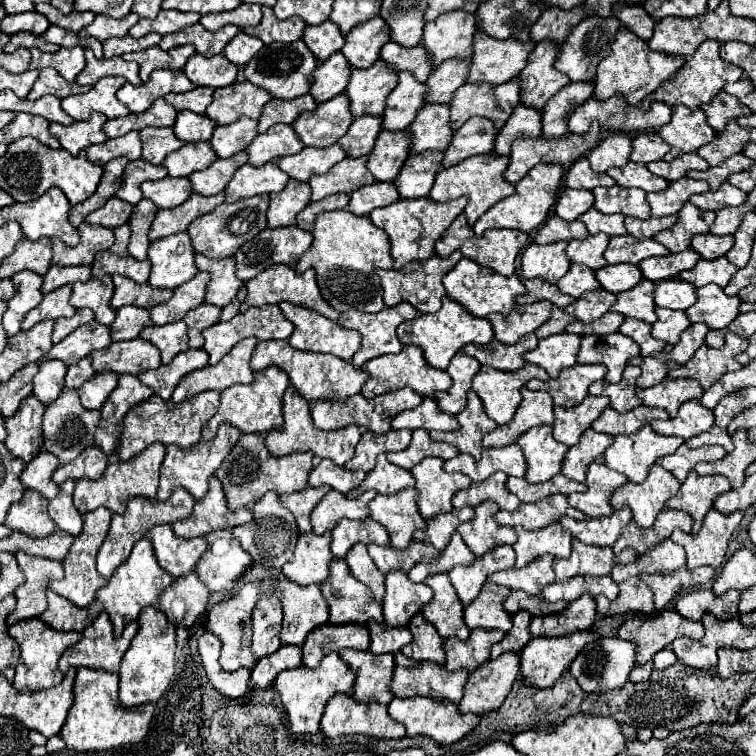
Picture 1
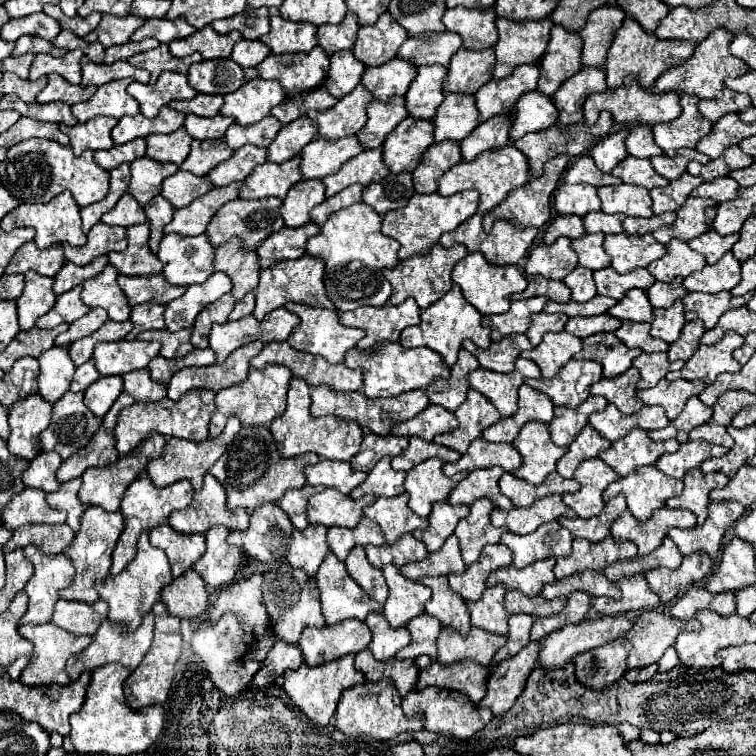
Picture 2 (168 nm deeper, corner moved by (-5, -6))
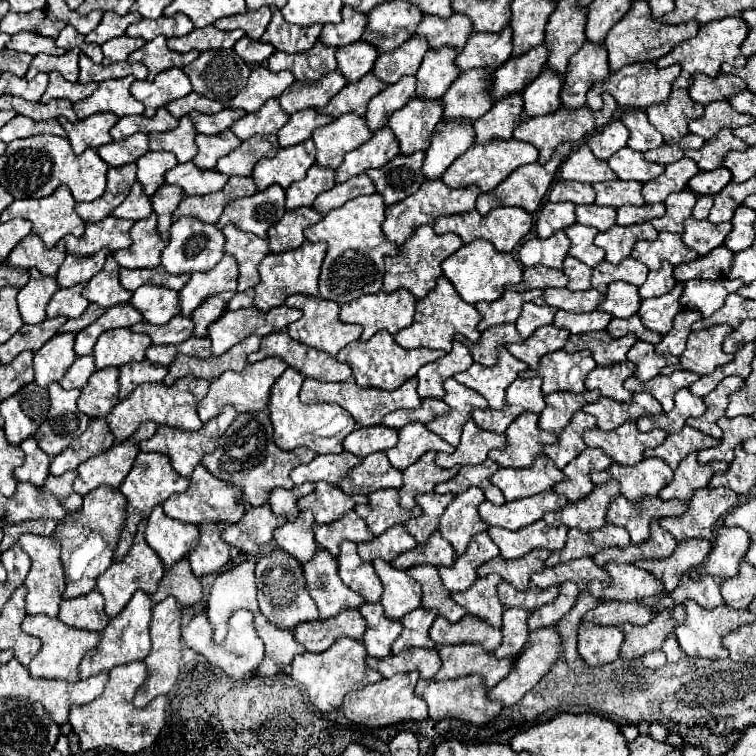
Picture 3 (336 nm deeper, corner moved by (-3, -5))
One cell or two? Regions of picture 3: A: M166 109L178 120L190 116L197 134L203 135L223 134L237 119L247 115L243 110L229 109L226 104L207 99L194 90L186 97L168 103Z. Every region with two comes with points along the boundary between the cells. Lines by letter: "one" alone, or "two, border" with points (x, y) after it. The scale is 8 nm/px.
A: two, border (226, 107), (214, 113), (192, 111), (189, 115)

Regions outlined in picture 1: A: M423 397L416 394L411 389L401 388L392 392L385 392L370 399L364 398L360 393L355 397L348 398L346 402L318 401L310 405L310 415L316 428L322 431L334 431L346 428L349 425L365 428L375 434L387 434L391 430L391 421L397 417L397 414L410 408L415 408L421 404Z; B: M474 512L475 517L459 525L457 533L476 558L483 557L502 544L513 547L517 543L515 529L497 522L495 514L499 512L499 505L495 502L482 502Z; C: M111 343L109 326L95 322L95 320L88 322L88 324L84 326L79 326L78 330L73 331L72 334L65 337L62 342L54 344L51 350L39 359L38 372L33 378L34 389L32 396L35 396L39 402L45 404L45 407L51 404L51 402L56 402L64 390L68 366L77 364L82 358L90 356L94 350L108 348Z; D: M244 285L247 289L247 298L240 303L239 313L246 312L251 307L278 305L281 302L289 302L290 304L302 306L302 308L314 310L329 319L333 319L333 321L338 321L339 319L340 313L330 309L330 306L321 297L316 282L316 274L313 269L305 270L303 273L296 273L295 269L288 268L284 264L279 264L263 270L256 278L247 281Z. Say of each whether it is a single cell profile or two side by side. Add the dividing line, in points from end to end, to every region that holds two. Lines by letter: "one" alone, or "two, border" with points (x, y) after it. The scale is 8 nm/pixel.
A: one
B: one
C: two, border (38, 364), (49, 359), (58, 359), (67, 366)
D: one

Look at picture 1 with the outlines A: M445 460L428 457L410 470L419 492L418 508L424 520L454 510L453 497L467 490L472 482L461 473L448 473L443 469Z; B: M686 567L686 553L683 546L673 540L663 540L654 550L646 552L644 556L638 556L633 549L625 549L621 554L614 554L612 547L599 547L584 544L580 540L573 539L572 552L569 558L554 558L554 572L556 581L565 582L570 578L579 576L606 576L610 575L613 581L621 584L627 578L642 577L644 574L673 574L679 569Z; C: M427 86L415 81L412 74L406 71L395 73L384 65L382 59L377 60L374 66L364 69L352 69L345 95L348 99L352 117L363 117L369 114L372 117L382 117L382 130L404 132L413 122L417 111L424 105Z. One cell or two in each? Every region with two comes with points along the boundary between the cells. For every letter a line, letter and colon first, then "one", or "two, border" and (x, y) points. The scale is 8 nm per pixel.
A: one
B: two, border (638, 556), (631, 563), (625, 565), (618, 564), (610, 574)
C: two, border (398, 73), (397, 80), (385, 100), (382, 116)

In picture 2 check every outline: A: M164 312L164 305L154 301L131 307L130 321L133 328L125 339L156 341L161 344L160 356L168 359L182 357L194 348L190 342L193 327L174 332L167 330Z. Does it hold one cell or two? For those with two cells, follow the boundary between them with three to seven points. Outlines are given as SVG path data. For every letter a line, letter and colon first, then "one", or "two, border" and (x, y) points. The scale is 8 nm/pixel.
A: two, border (165, 329), (145, 329), (137, 338)

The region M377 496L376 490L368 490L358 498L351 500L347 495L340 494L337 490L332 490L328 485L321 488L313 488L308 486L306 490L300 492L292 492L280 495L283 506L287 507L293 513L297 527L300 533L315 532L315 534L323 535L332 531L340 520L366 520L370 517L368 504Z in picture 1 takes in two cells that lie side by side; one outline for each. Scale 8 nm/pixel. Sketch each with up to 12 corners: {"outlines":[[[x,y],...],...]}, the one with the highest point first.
{"outlines":[[[308,486],[280,495],[300,533],[312,531],[310,514],[331,489]],[[332,490],[310,514],[312,532],[323,535],[340,520],[366,520],[368,490],[351,500]]]}

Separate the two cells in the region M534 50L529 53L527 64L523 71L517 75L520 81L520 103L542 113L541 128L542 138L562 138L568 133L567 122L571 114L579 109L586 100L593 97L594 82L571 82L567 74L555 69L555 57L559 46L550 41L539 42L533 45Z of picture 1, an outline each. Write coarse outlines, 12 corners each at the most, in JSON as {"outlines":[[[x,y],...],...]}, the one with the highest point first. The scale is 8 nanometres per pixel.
{"outlines":[[[558,45],[533,47],[520,81],[520,103],[542,112],[571,83],[555,69]],[[594,82],[569,83],[543,107],[542,138],[562,138],[594,94]]]}

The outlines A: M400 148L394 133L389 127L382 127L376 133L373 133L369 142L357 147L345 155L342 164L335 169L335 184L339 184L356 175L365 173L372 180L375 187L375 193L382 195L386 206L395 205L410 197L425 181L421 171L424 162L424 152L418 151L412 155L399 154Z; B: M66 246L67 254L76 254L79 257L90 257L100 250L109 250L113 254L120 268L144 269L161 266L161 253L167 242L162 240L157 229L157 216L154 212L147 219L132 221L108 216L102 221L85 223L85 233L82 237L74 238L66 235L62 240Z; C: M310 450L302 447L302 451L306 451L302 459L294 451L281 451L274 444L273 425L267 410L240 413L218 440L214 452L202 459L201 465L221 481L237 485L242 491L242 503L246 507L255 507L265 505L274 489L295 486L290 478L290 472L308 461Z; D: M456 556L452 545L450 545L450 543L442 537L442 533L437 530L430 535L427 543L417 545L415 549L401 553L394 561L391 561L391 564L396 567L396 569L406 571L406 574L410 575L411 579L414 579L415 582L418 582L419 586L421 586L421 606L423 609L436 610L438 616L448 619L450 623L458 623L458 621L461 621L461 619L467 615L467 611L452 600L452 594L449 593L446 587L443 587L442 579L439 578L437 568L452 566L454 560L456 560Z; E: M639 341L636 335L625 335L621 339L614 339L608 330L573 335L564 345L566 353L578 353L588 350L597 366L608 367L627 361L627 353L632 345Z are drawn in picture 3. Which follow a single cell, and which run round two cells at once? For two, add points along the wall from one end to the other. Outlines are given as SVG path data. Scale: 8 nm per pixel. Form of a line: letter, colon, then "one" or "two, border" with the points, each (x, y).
A: two, border (399, 154), (378, 168), (369, 168), (364, 172)
B: two, border (135, 222), (129, 229), (131, 238), (129, 245), (125, 248), (119, 248), (112, 253)
C: one
D: two, border (436, 568), (430, 564), (415, 564), (406, 571)
E: one

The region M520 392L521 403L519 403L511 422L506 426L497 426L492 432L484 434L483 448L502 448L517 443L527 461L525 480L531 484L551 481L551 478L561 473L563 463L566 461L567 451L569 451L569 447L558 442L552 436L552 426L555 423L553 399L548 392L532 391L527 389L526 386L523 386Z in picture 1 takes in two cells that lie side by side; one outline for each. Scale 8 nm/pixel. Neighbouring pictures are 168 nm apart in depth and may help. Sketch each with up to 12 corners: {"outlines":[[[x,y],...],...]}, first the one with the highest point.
{"outlines":[[[523,386],[511,422],[484,434],[484,449],[513,445],[534,427],[554,425],[548,392]],[[548,425],[516,441],[527,461],[525,480],[551,481],[569,447]]]}

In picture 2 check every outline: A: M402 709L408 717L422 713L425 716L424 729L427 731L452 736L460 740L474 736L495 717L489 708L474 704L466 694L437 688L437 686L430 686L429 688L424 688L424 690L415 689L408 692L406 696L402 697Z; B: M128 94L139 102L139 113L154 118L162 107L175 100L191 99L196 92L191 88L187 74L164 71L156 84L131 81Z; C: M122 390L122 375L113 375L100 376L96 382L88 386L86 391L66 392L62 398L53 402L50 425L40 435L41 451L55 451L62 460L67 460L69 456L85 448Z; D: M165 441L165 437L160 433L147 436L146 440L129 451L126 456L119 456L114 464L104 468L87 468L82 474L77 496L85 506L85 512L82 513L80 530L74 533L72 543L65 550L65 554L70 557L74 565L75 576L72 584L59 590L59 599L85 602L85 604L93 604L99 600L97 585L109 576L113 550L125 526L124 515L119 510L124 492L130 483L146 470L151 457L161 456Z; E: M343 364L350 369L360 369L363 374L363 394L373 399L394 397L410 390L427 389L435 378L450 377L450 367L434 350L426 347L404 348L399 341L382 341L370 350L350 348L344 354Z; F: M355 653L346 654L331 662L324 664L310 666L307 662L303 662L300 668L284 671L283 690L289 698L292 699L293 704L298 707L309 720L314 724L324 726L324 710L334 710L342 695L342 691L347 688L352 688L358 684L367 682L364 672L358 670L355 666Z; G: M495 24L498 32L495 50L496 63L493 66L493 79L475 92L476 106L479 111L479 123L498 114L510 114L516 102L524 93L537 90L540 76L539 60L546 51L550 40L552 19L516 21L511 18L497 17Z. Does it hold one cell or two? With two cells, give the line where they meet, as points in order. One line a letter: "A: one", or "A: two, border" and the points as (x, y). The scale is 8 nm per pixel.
A: one
B: one
C: two, border (84, 391), (83, 403), (102, 419)
D: two, border (85, 507), (100, 505), (110, 511), (118, 510)
E: one
F: one
G: two, border (537, 64), (535, 62), (521, 63), (508, 75), (493, 79)

